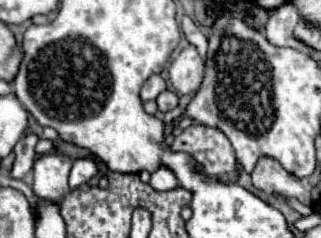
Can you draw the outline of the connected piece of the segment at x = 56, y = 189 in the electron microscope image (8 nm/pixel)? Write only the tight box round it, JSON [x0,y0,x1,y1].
[33,153,73,201]

